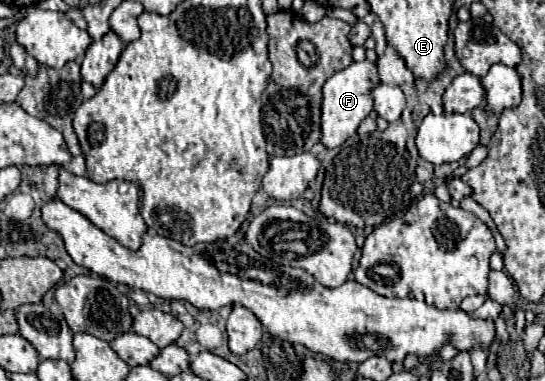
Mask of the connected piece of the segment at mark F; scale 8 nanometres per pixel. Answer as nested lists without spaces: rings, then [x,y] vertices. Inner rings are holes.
[[[359,61],[351,63],[343,71],[329,77],[323,85],[323,105],[321,105],[321,141],[327,149],[343,145],[359,127],[359,123],[373,111],[373,97],[371,89],[377,87],[379,73],[377,63],[373,61]]]

